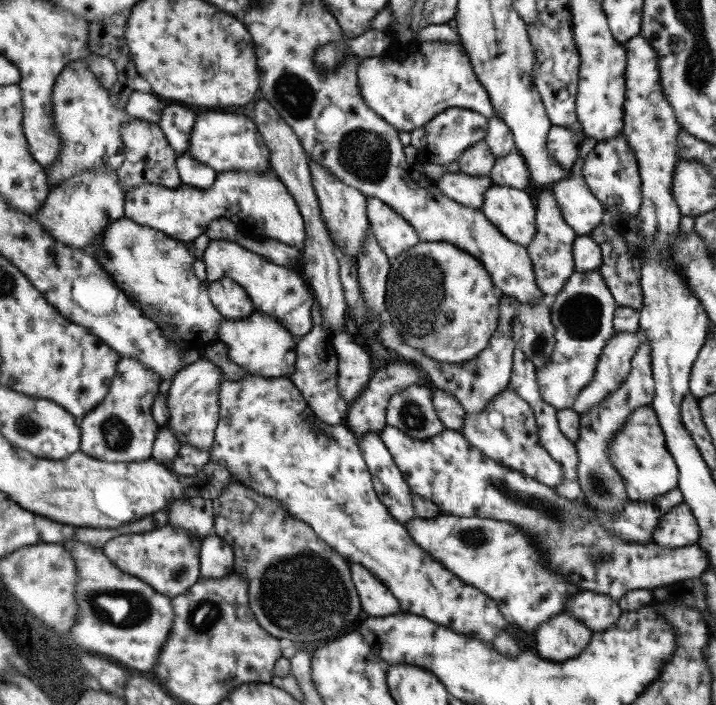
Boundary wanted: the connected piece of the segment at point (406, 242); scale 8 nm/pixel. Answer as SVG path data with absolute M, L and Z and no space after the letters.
M366 197L366 217L372 235L389 260L420 241L414 228L377 198Z

